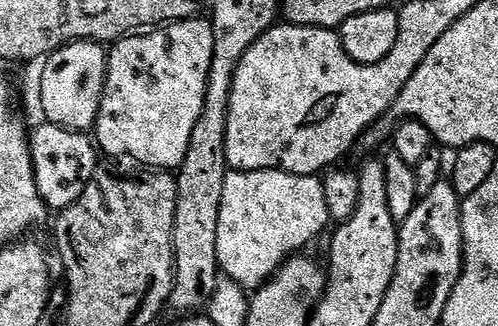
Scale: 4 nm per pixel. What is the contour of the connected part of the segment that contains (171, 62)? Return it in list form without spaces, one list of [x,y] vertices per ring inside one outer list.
[[[202,18],[185,19],[182,23],[168,23],[149,33],[128,35],[109,48],[106,87],[102,90],[98,120],[92,128],[103,156],[135,159],[146,169],[181,167],[192,141],[192,129],[196,129],[196,121],[200,121],[200,113],[204,109],[206,86],[212,69],[214,25],[209,18]]]

